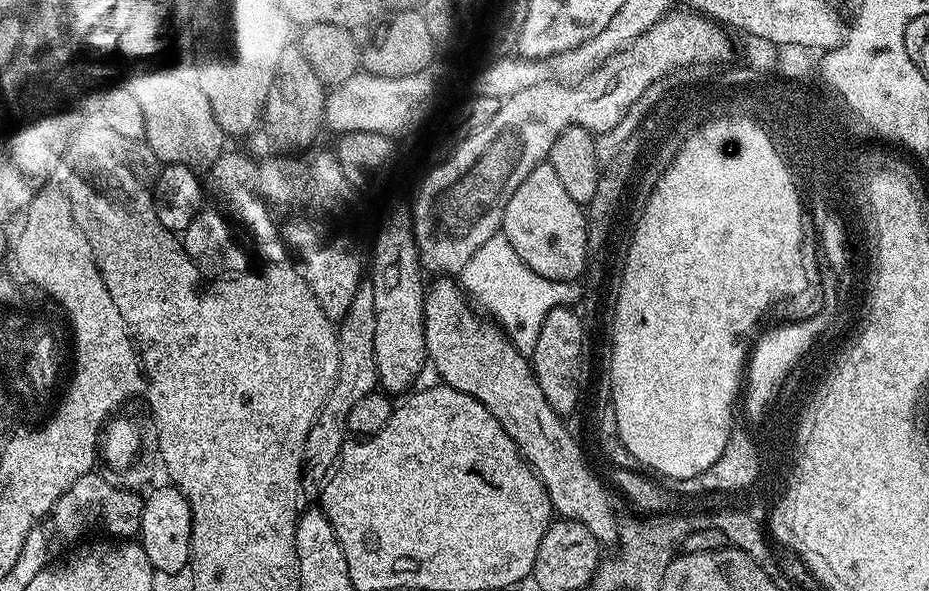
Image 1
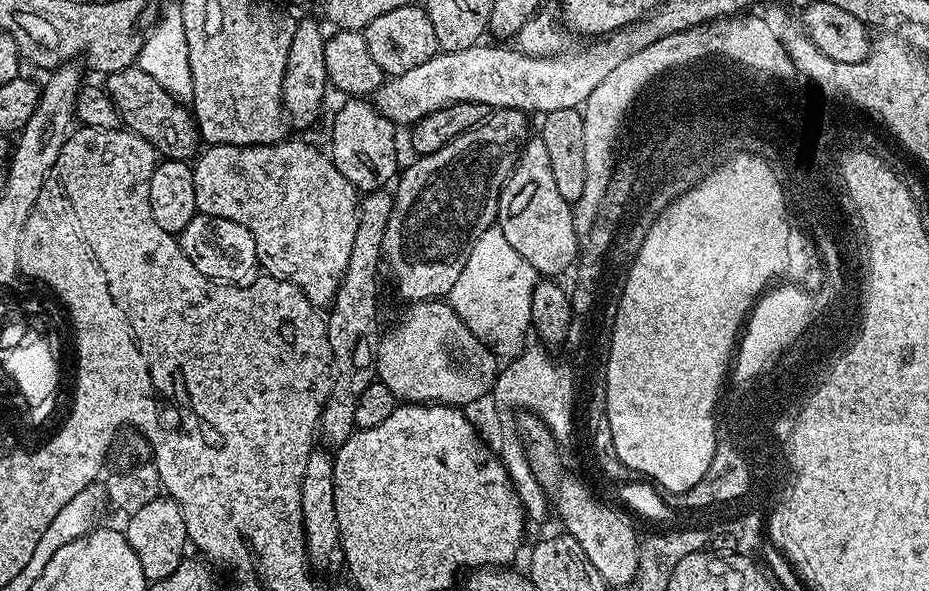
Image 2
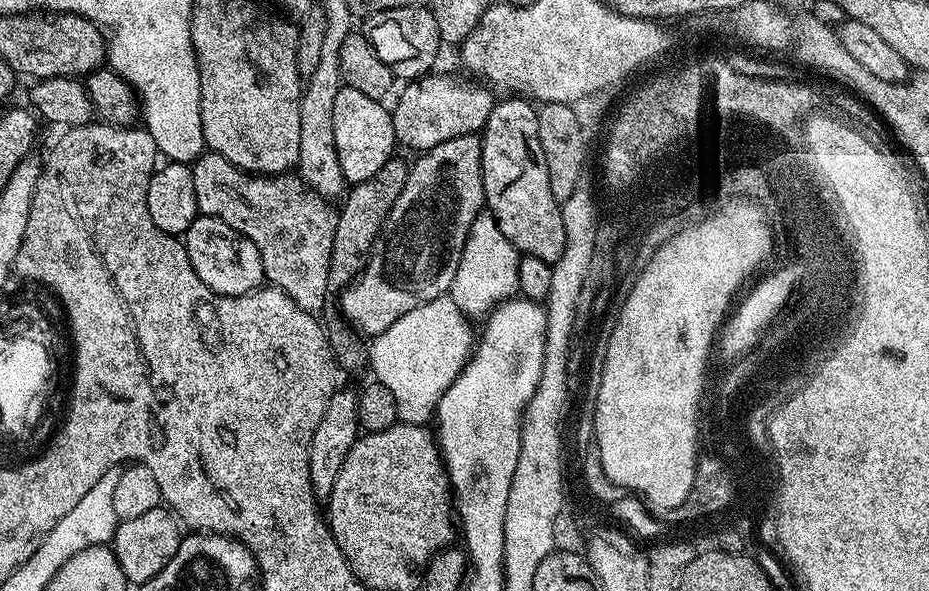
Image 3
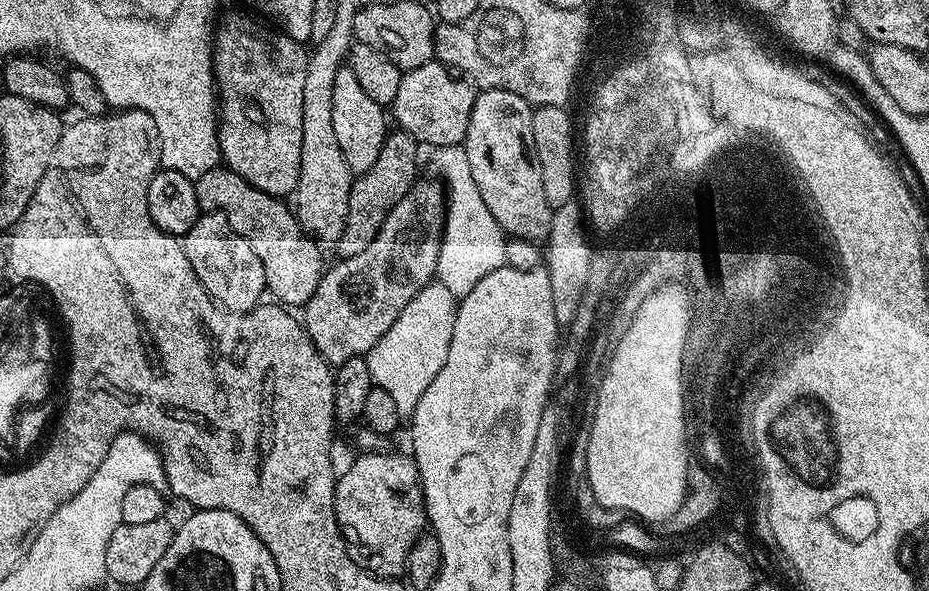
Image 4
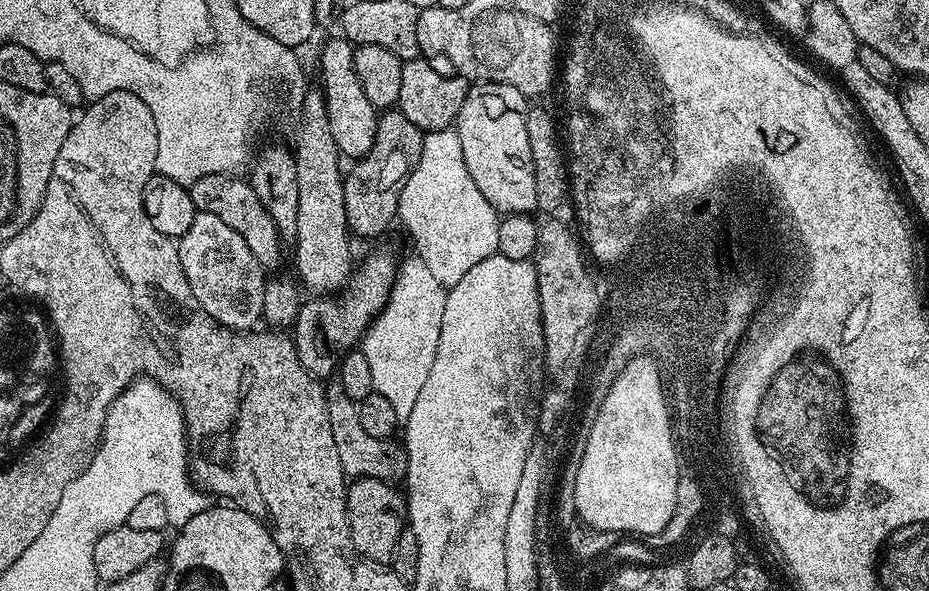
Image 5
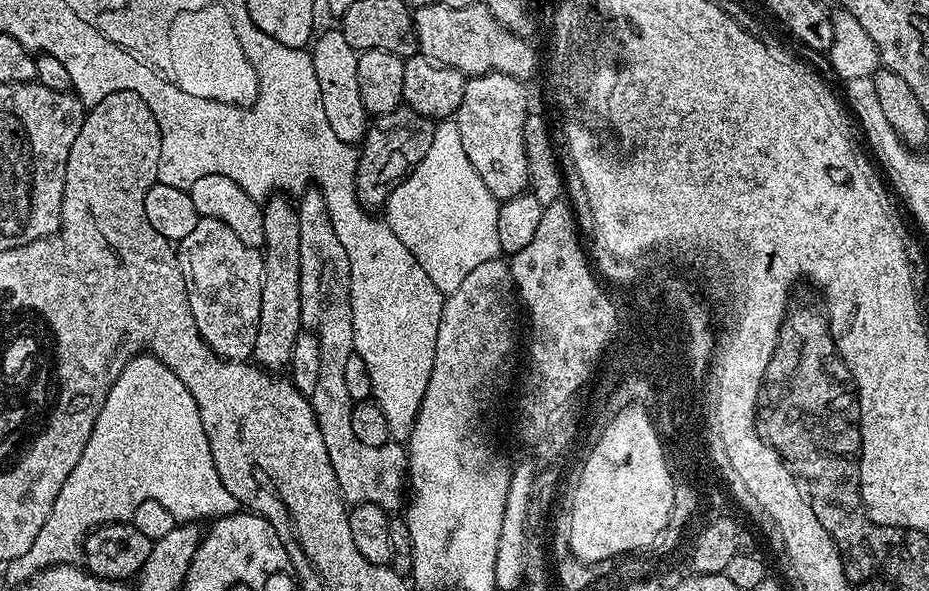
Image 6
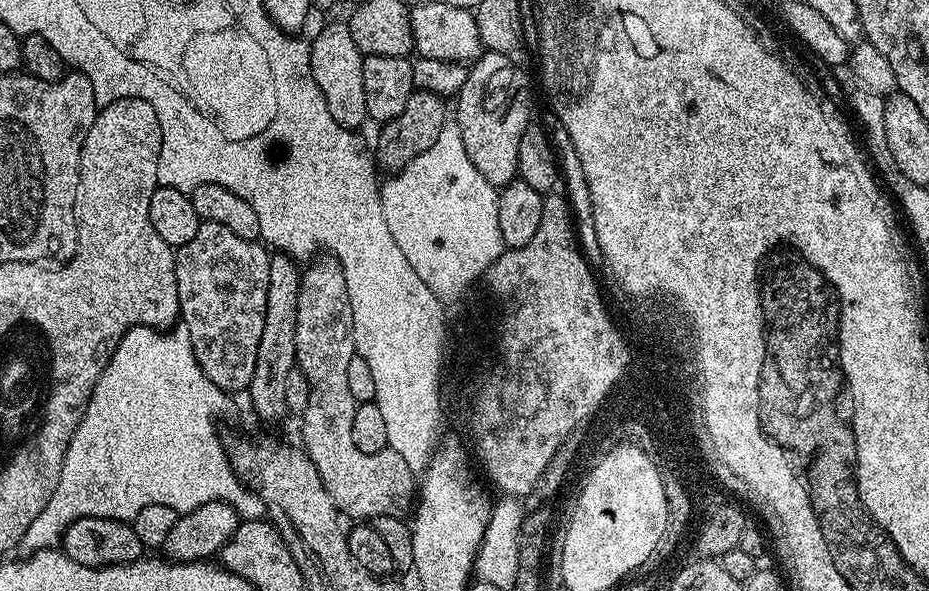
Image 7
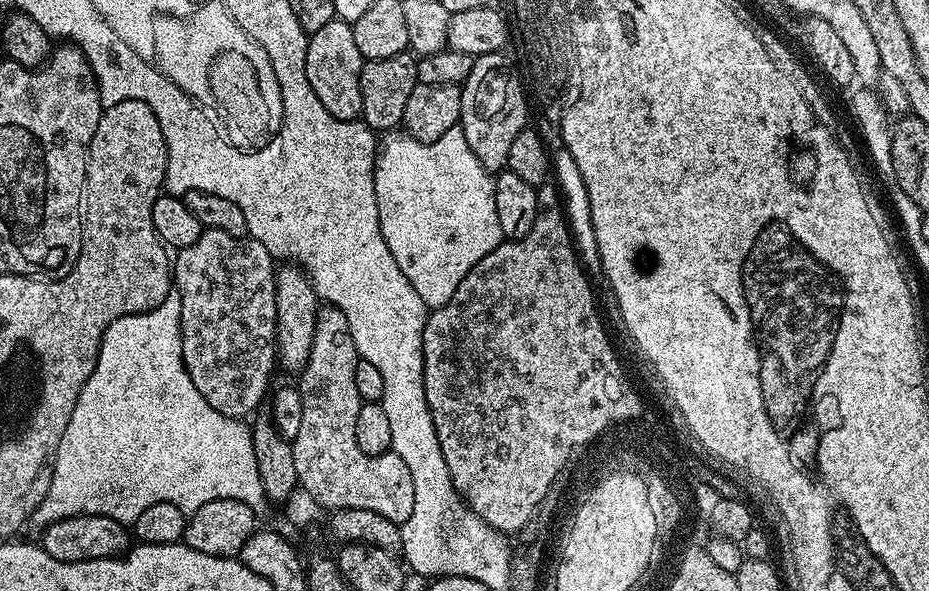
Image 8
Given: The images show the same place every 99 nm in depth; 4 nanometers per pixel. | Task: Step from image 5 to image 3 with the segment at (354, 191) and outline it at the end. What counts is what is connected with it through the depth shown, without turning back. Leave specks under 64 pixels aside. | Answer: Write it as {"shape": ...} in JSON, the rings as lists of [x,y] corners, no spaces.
{"shape":[[[393,158],[378,170],[378,174],[366,178],[366,182],[358,182],[347,189],[342,203],[339,205],[334,232],[334,246],[330,254],[330,274],[328,287],[332,290],[343,290],[353,283],[364,270],[364,264],[372,252],[374,242],[380,237],[382,226],[398,198],[402,194],[402,186],[406,186],[409,165],[403,164],[399,158]]]}

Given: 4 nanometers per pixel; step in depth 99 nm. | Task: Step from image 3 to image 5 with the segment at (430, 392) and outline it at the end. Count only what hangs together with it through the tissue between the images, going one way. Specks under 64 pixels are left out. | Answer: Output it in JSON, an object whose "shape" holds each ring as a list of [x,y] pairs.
{"shape":[[[409,254],[399,265],[386,306],[364,333],[362,350],[366,354],[366,362],[370,362],[373,389],[390,401],[390,406],[394,406],[397,421],[406,422],[410,418],[410,410],[414,410],[414,402],[418,402],[418,394],[422,394],[422,385],[430,374],[430,366],[434,366],[434,354],[438,354],[438,334],[442,334],[442,313],[446,310],[447,297],[445,285],[440,284],[434,274],[430,274],[426,262],[422,262],[415,254]]]}

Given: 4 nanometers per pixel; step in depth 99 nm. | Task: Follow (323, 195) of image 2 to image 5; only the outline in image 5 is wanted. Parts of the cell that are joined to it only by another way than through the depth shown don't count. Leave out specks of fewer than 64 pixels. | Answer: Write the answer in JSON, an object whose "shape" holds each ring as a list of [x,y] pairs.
{"shape":[[[232,176],[198,178],[198,182],[190,185],[192,201],[197,212],[218,214],[218,218],[222,218],[222,222],[226,222],[230,230],[238,230],[238,234],[242,234],[243,240],[246,241],[246,246],[250,246],[251,252],[254,253],[254,258],[258,258],[258,262],[266,270],[272,270],[280,264],[280,247],[282,247],[280,235],[270,214],[266,214],[262,202],[258,202],[258,194],[254,194],[251,183],[247,179],[240,179],[244,178]]]}

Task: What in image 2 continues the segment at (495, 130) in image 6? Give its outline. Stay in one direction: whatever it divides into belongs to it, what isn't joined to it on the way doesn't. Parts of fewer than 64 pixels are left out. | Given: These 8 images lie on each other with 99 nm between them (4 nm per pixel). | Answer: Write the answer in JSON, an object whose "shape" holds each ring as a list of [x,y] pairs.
{"shape":[[[532,138],[525,143],[519,160],[516,161],[516,168],[505,182],[503,190],[500,192],[498,202],[498,226],[502,234],[506,234],[506,242],[534,266],[534,270],[544,278],[559,277],[559,272],[564,272],[577,263],[582,249],[581,237],[576,235],[574,218],[572,217],[572,204],[562,194],[558,194],[558,185],[554,182],[554,174],[550,170],[550,158],[546,154],[546,146],[539,138]]]}

